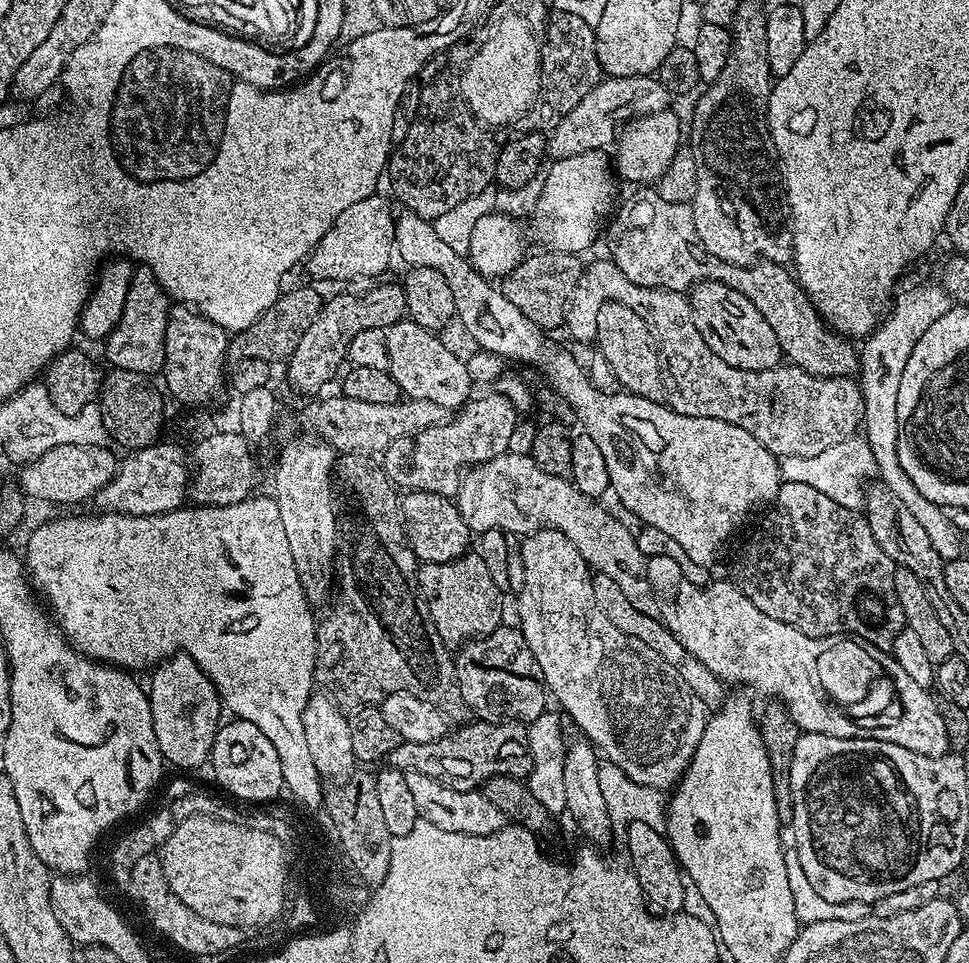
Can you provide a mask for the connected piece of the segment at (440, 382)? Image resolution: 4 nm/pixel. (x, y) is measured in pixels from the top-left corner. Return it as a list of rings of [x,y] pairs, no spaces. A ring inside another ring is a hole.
[[[407,318],[391,324],[386,331],[386,346],[390,354],[388,372],[407,399],[434,402],[434,406],[449,410],[459,410],[468,403],[474,388],[468,365],[439,340],[441,337],[437,333]]]

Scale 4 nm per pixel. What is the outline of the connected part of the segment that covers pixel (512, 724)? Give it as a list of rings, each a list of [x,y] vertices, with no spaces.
[[[473,719],[457,730],[449,731],[447,736],[438,738],[438,742],[410,742],[403,741],[386,758],[389,768],[399,768],[401,772],[417,772],[426,774],[426,778],[434,778],[442,786],[450,790],[462,790],[463,792],[475,792],[483,789],[485,782],[490,778],[499,776],[527,777],[530,772],[530,732],[521,721],[501,720],[499,724],[489,720]]]

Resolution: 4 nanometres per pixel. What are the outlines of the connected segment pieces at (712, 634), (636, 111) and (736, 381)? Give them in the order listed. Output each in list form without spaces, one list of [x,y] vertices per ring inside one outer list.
[[[507,451],[498,458],[490,458],[490,462],[478,464],[475,468],[467,469],[463,473],[460,481],[460,489],[456,491],[454,499],[458,510],[462,514],[462,518],[466,522],[469,533],[472,534],[479,534],[486,530],[494,530],[495,528],[503,532],[511,532],[520,538],[526,537],[532,532],[537,532],[539,528],[553,528],[562,534],[566,534],[566,538],[570,538],[570,542],[574,542],[574,546],[578,546],[578,554],[582,554],[582,558],[587,562],[588,567],[592,569],[593,573],[605,576],[606,578],[614,578],[614,582],[618,582],[618,586],[622,586],[622,594],[626,594],[626,598],[630,598],[630,603],[638,610],[642,610],[642,614],[646,614],[650,618],[662,622],[666,626],[666,630],[670,630],[670,634],[674,634],[674,638],[678,638],[678,642],[682,642],[682,646],[686,646],[686,650],[690,650],[690,654],[694,654],[694,658],[698,658],[698,662],[702,662],[702,666],[706,666],[706,670],[713,672],[715,676],[724,681],[725,685],[745,684],[746,687],[753,688],[754,691],[768,696],[764,698],[771,698],[773,701],[783,704],[785,710],[790,714],[790,718],[794,718],[794,722],[800,727],[801,732],[830,734],[834,738],[894,742],[894,746],[912,748],[914,754],[922,754],[923,756],[943,756],[949,751],[948,739],[946,738],[946,725],[942,722],[942,714],[940,713],[940,705],[937,697],[929,689],[918,686],[918,682],[912,681],[906,675],[906,670],[902,670],[902,666],[898,666],[895,656],[889,654],[883,648],[871,648],[865,641],[854,636],[843,635],[814,638],[813,636],[802,634],[802,630],[798,630],[786,622],[778,622],[778,618],[770,618],[770,614],[762,614],[762,610],[758,610],[758,606],[754,606],[754,602],[750,602],[750,598],[746,598],[746,594],[742,594],[742,590],[731,579],[713,579],[708,587],[694,585],[682,574],[681,567],[673,559],[666,557],[648,558],[646,554],[642,554],[642,551],[638,550],[637,533],[633,529],[628,529],[614,513],[607,512],[600,505],[602,503],[588,497],[586,494],[580,493],[571,479],[555,476],[554,474],[546,474],[546,470],[542,470],[538,466],[538,462],[532,460],[531,455],[523,456],[522,454],[514,454]]]
[[[655,75],[650,76],[608,76],[601,79],[558,122],[548,136],[547,155],[553,161],[570,158],[574,154],[586,154],[586,150],[604,150],[617,139],[618,129],[642,116],[663,112],[669,107],[670,95]]]
[[[603,259],[581,271],[578,286],[574,286],[574,294],[568,299],[563,327],[568,328],[574,339],[592,342],[596,339],[596,315],[604,304],[613,300],[630,306],[630,310],[646,322],[654,338],[664,370],[666,403],[675,412],[730,420],[754,434],[754,438],[778,458],[822,454],[822,450],[830,450],[830,446],[838,446],[838,442],[857,435],[864,418],[864,393],[855,379],[815,376],[791,362],[761,372],[738,370],[722,362],[722,358],[702,342],[685,293],[630,282],[611,259]]]

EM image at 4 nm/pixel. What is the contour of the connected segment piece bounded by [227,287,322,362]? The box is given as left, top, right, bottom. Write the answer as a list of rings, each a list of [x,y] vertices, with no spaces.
[[[290,288],[281,291],[274,306],[266,309],[253,324],[246,326],[246,330],[235,333],[229,339],[227,354],[229,361],[241,360],[244,356],[262,358],[269,362],[287,361],[298,346],[304,331],[314,322],[314,318],[318,318],[322,307],[322,296],[319,296],[314,289]]]

